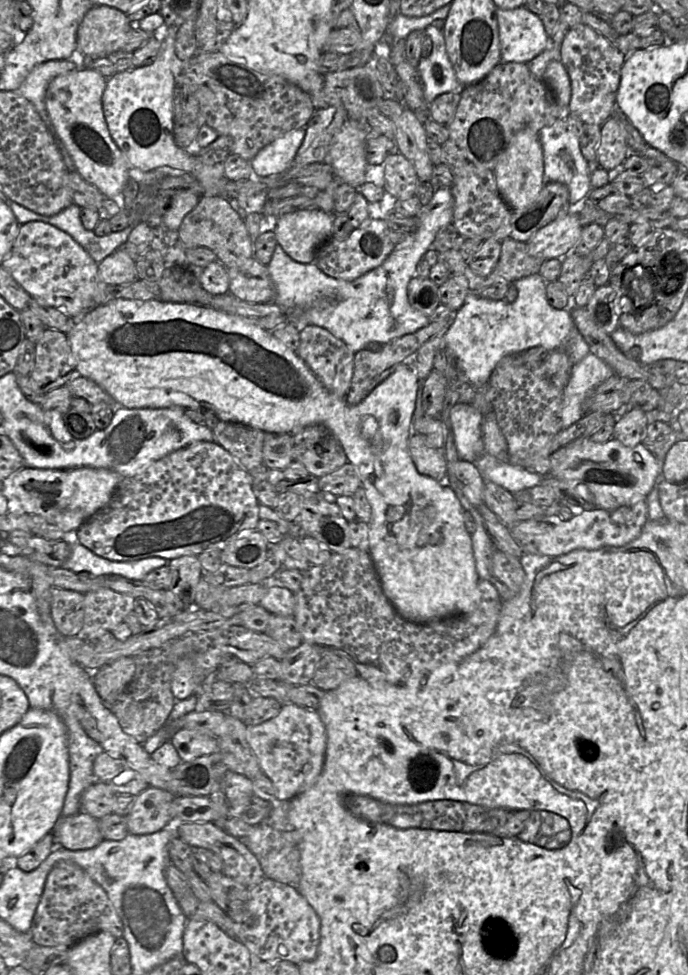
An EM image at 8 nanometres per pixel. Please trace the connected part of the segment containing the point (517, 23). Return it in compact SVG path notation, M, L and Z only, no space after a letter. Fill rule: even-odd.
M525 6L514 9L496 7L498 37L500 44L500 62L527 63L548 46L548 36L540 16Z

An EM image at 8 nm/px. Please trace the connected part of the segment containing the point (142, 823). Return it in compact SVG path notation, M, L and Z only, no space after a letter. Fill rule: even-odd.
M149 787L138 794L126 816L129 834L147 835L171 827L174 823L169 807L174 796L155 787Z

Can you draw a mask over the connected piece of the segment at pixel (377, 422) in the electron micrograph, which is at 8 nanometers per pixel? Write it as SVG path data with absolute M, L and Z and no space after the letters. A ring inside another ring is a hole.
M115 299L108 301L86 312L79 319L75 319L75 325L67 334L67 337L74 359L76 374L89 378L99 384L112 397L116 407L157 409L179 406L185 409L201 411L203 414L206 411L211 411L221 421L242 424L264 432L278 434L294 434L302 428L313 424L325 425L333 431L342 444L348 462L355 467L359 474L362 487L365 489L366 496L371 504L372 519L369 523L368 553L376 569L382 591L395 610L406 620L425 623L452 615L467 614L477 608L480 602L480 591L478 589L479 576L476 571L471 534L467 532L464 523L463 507L452 488L448 486L448 481L438 482L417 471L408 449L408 440L412 434L413 413L416 407L416 396L419 385L417 373L409 366L398 366L363 401L357 405L349 405L345 398L339 397L328 390L298 354L283 345L270 331L264 330L239 316L218 311L209 306L193 303L164 302L161 300ZM393 412L398 415L396 422L390 421L390 415Z

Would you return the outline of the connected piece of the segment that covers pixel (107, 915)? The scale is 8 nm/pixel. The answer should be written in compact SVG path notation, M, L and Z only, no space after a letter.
M62 861L49 872L33 917L30 935L35 946L70 948L83 938L106 931L123 937L124 927L105 890L78 865Z

